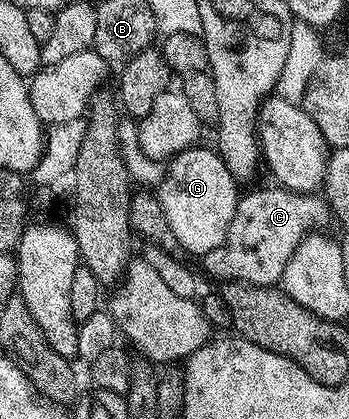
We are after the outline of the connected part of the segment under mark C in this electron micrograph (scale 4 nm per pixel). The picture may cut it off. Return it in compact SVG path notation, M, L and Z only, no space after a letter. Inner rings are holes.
M283 187L271 188L252 189L237 200L226 239L202 258L205 271L219 283L241 281L247 285L275 286L283 278L286 263L306 232L330 221L330 210L319 196L292 193Z

